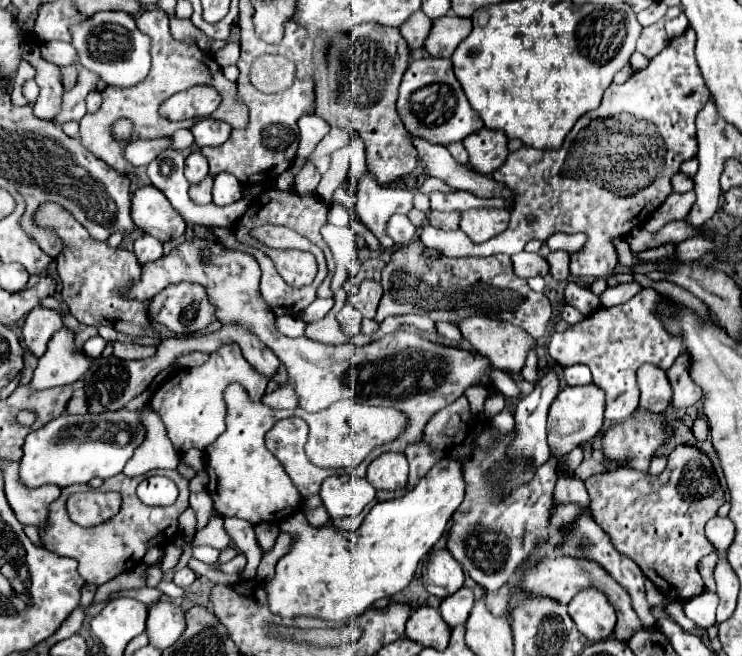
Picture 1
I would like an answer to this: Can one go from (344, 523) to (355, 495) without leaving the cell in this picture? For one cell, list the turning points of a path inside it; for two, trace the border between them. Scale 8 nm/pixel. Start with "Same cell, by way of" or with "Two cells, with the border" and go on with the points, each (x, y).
Two cells, with the border (331, 519), (357, 517), (362, 512), (362, 510), (364, 510), (364, 507), (370, 504), (370, 502), (372, 502), (372, 500), (374, 500), (376, 497)

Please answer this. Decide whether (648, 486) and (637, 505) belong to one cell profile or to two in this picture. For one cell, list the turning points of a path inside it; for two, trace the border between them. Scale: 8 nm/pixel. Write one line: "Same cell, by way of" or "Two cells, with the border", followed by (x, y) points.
Same cell, by way of (642, 496)

